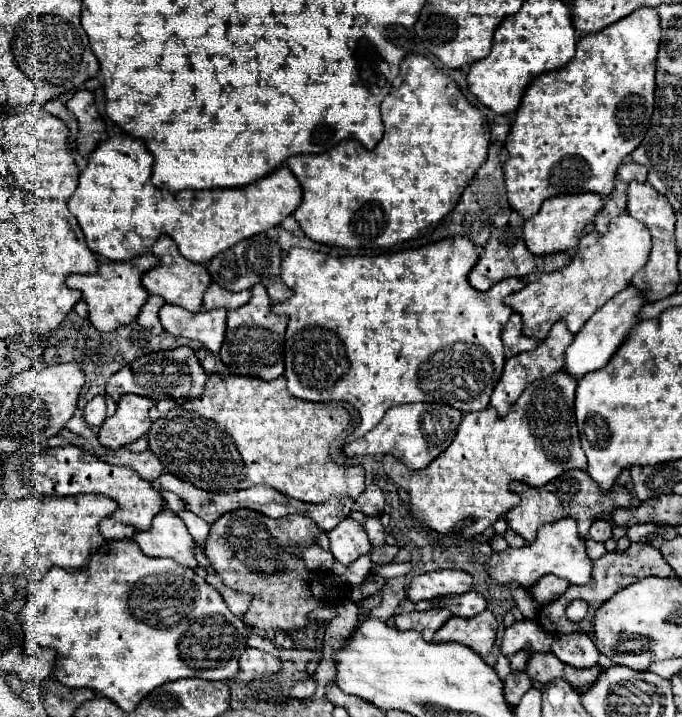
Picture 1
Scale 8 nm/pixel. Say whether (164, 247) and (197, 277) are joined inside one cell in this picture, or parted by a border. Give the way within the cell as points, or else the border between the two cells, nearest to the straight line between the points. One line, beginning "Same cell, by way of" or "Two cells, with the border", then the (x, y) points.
Same cell, by way of (174, 254)

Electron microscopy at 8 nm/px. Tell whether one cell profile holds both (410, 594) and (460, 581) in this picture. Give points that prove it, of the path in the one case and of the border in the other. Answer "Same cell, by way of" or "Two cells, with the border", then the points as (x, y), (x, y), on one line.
Same cell, by way of (440, 589)

